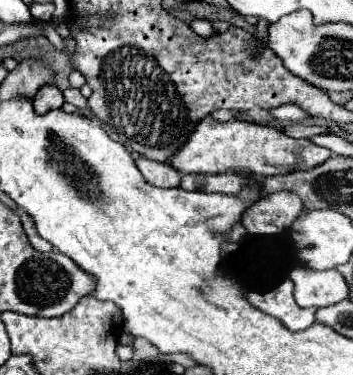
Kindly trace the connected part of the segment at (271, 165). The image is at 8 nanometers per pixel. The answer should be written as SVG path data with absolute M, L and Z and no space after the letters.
M205 117L197 123L187 143L169 159L169 165L179 173L239 173L247 171L255 177L273 177L291 171L307 171L325 163L333 153L325 147L311 143L309 139L293 139L269 125L257 125L249 121L229 119L219 123Z

